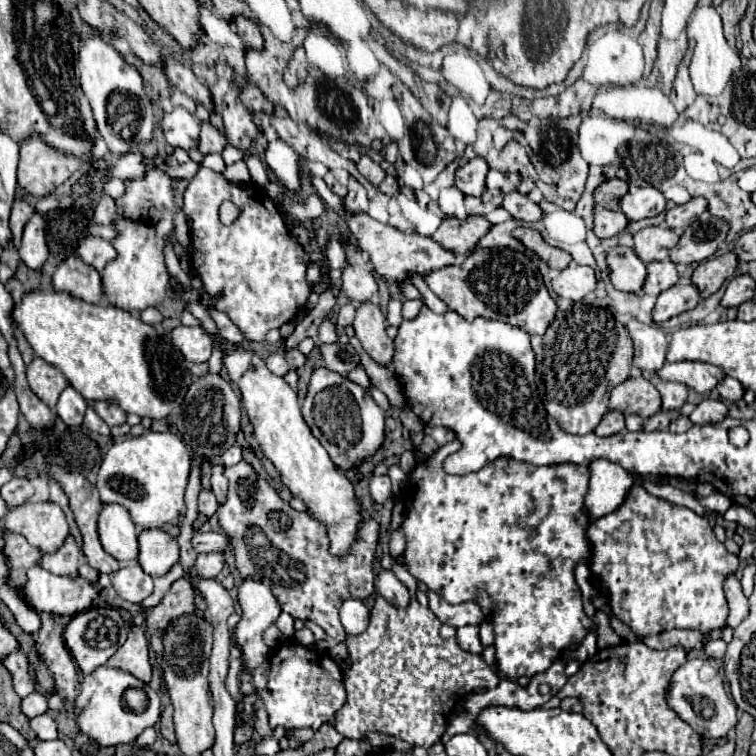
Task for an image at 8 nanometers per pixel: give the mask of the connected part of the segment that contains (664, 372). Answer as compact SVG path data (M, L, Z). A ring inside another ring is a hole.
M666 363L658 375L662 381L684 383L698 393L710 393L724 377L724 371L710 363Z

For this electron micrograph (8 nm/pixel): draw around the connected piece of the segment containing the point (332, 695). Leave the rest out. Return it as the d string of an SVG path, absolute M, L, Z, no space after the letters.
M290 639L270 653L270 675L268 685L262 691L262 701L270 717L270 727L292 729L314 729L318 731L322 723L334 723L334 715L346 703L346 689L342 683L342 669L332 657L314 647L304 647L302 643Z

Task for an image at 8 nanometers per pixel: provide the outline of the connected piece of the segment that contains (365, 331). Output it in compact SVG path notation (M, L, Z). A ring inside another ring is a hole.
M366 301L356 309L354 329L356 329L356 337L360 339L364 351L376 363L388 365L392 361L394 343L386 335L386 317L376 303Z

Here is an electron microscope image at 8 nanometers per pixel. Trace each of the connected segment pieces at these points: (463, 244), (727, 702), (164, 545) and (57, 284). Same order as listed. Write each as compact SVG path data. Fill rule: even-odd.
M466 217L464 221L444 219L432 239L448 251L454 251L454 255L464 255L474 249L474 245L488 233L488 229L490 223L484 217Z
M704 657L704 659L688 659L678 671L674 671L670 679L670 687L666 689L666 701L670 709L686 721L696 733L700 733L706 739L718 739L726 737L726 733L736 725L736 703L730 699L730 695L724 689L724 679L720 665L716 659Z
M144 529L138 535L138 543L138 563L148 575L162 577L174 563L178 563L178 543L164 529Z
M68 257L54 271L52 283L56 291L68 291L74 297L84 299L86 303L100 303L104 299L104 289L98 271L76 257Z

